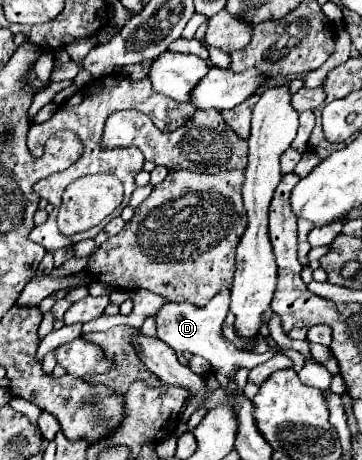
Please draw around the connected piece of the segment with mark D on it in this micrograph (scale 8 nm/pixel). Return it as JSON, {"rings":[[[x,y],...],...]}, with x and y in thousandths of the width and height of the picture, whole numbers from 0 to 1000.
{"rings":[[[608,635],[597,648],[586,648],[569,665],[547,670],[530,661],[475,661],[459,657],[431,683],[431,730],[459,743],[470,757],[481,757],[486,765],[536,765],[541,774],[569,778],[586,791],[586,804],[597,813],[619,813],[630,817],[635,809],[657,804],[657,800],[685,800],[696,804],[702,796],[713,796],[718,787],[735,787],[740,778],[751,778],[762,770],[762,761],[740,761],[735,770],[702,770],[702,765],[674,765],[657,761],[619,726],[613,726],[613,704],[619,691],[630,683],[630,665],[635,665],[635,635]]]}

